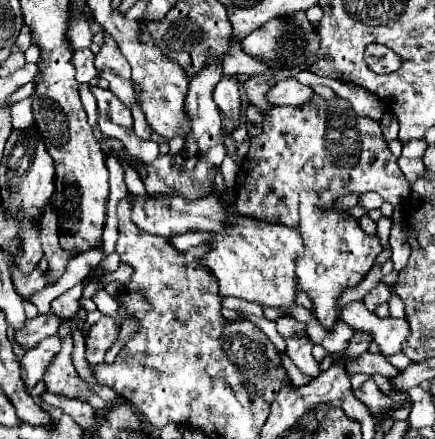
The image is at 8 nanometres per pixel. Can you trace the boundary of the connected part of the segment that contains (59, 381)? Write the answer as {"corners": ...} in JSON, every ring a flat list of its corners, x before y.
{"corners":[[67,335,63,339,63,349,57,355,57,359,53,359,53,363,49,365,49,371,45,373,45,385,49,393,55,395,65,395,65,397,73,397,83,401,87,395,95,395,93,385,89,385,85,379,81,379,75,371,73,359,71,359,71,351,73,351,75,343,73,337]]}

